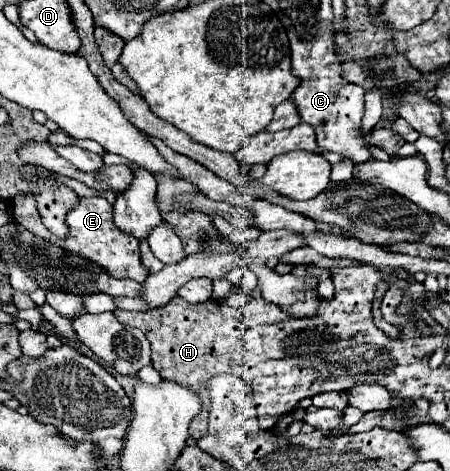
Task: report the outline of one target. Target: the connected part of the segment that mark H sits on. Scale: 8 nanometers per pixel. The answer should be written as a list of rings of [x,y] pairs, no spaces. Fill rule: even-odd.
[[[371,265],[331,267],[327,271],[335,295],[333,299],[319,299],[319,313],[315,317],[303,317],[303,321],[299,321],[299,317],[287,317],[277,305],[263,299],[249,299],[247,305],[231,309],[219,301],[191,305],[181,297],[173,297],[167,305],[153,311],[135,313],[117,309],[113,315],[119,323],[145,333],[153,347],[153,367],[163,379],[175,379],[203,395],[203,409],[189,427],[193,439],[201,439],[203,433],[207,433],[211,409],[207,383],[223,373],[235,375],[251,387],[259,427],[271,429],[281,415],[297,409],[303,397],[335,391],[335,365],[343,365],[343,369],[347,369],[347,365],[355,365],[355,369],[361,367],[361,361],[353,361],[353,355],[335,353],[349,345],[361,345],[363,339],[369,337],[369,333],[363,331],[375,327],[371,303],[377,283],[385,281],[385,277]],[[321,367],[325,367],[325,371],[321,371]]]

